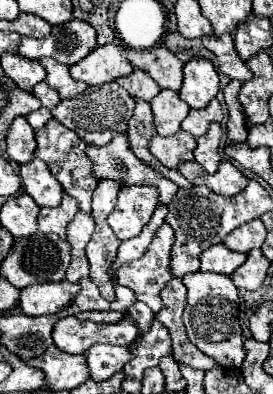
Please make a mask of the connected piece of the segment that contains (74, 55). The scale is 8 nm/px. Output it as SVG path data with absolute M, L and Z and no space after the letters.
M78 18L66 24L52 26L48 38L22 38L18 54L30 60L54 58L60 64L72 66L96 48L96 30Z

